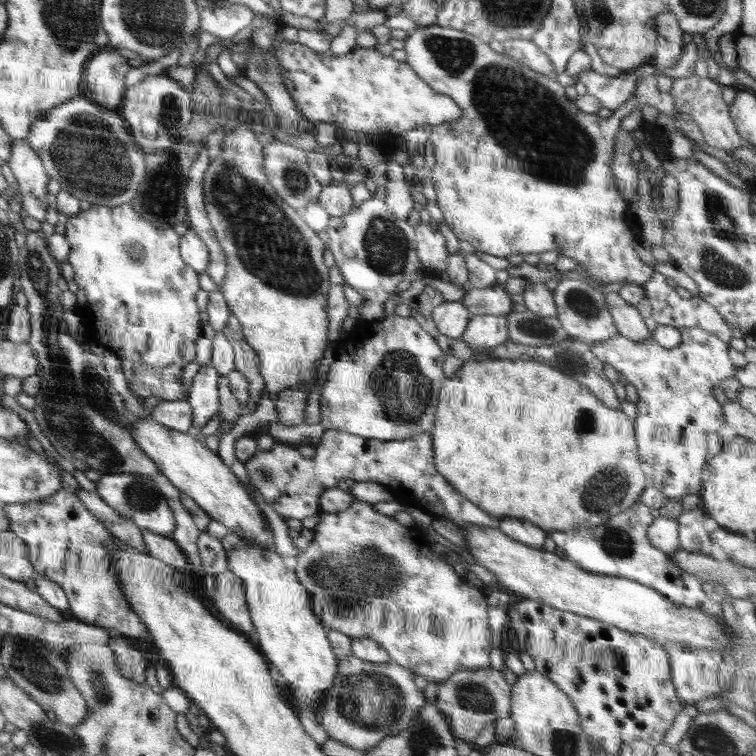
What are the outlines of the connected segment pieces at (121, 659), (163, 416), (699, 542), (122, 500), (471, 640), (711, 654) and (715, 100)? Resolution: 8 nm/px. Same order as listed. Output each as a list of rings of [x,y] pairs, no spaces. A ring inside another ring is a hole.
[[[113,634],[108,642],[108,646],[114,651],[122,676],[135,683],[146,685],[147,662],[145,657],[147,655],[131,645],[132,643],[128,638],[116,634]]]
[[[162,400],[149,416],[156,423],[178,432],[188,433],[193,428],[192,408],[190,408],[187,401]]]
[[[700,506],[683,511],[676,520],[679,524],[680,548],[703,555],[710,555],[712,546],[709,533],[704,529],[704,513]]]
[[[112,474],[100,477],[96,482],[99,497],[120,515],[132,520],[140,530],[170,536],[176,528],[174,513],[167,504],[166,497],[152,480],[142,475]]]
[[[361,500],[354,502],[345,511],[337,513],[321,512],[318,524],[313,528],[313,537],[310,544],[299,552],[297,564],[295,566],[296,576],[302,586],[311,594],[312,611],[326,628],[339,630],[352,638],[368,637],[375,640],[389,654],[390,660],[398,663],[404,668],[410,669],[415,675],[424,676],[430,683],[438,683],[446,680],[451,674],[458,670],[470,670],[471,668],[486,668],[489,666],[489,654],[492,650],[490,645],[491,630],[487,618],[488,604],[484,597],[484,588],[470,584],[466,578],[461,577],[454,571],[450,563],[441,561],[431,549],[432,542],[419,524],[404,526],[377,511],[374,505]]]
[[[668,642],[665,648],[671,664],[671,681],[686,704],[720,694],[720,677],[716,672],[722,658],[714,650],[690,650],[679,642]]]
[[[696,72],[690,76],[682,78],[673,78],[672,89],[670,94],[674,99],[674,106],[680,113],[690,114],[698,128],[704,135],[704,140],[710,147],[726,151],[727,153],[742,148],[746,143],[735,129],[734,121],[730,116],[728,105],[722,99],[723,85],[718,83],[717,79],[704,79],[699,77]]]

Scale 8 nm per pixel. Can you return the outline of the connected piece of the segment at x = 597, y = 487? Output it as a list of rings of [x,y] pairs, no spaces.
[[[482,358],[465,363],[443,382],[439,392],[438,407],[434,416],[434,428],[430,431],[433,438],[434,466],[436,471],[446,478],[450,486],[459,490],[472,504],[496,518],[514,516],[534,522],[545,531],[572,532],[573,530],[598,526],[610,520],[611,516],[623,509],[630,508],[648,487],[635,441],[633,420],[622,411],[606,408],[588,388],[578,384],[576,377],[566,376],[556,368],[534,360],[510,360]]]

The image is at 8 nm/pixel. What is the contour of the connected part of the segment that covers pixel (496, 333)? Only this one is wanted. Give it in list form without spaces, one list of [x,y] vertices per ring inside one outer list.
[[[478,315],[469,319],[462,340],[474,350],[485,353],[508,341],[507,315]]]

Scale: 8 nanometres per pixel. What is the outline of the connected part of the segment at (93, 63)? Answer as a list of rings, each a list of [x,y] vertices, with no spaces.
[[[111,47],[103,48],[86,63],[86,69],[82,70],[80,76],[80,90],[85,91],[82,96],[108,110],[114,110],[116,106],[123,104],[127,91],[124,82],[132,65]]]

